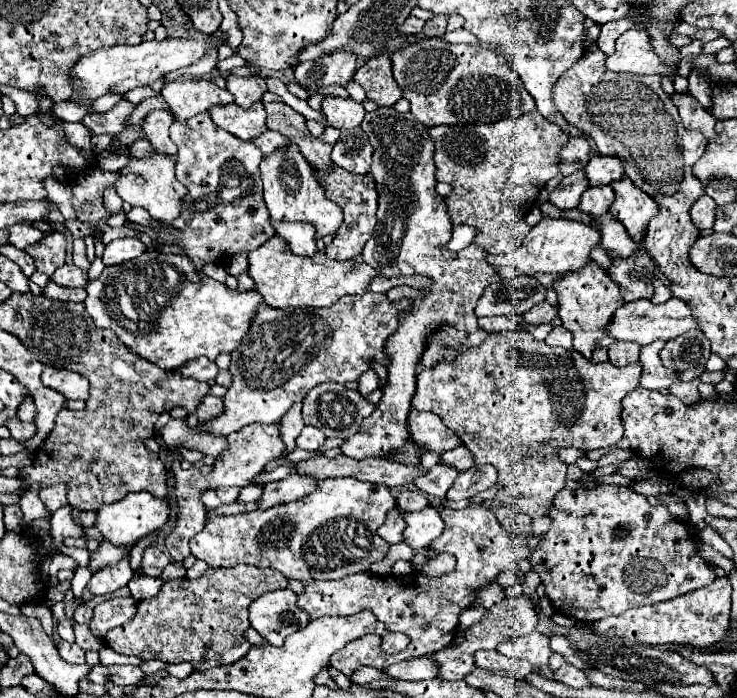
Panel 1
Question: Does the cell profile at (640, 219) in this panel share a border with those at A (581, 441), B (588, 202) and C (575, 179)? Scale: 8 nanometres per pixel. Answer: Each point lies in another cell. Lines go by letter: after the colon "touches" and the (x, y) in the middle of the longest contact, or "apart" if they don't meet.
A: apart
B: touches (613, 198)
C: apart

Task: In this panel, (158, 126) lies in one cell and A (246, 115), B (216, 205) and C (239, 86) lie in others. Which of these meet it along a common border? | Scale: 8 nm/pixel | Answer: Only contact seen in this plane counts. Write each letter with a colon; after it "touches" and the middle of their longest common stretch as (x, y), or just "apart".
A: apart
B: touches (172, 139)
C: apart

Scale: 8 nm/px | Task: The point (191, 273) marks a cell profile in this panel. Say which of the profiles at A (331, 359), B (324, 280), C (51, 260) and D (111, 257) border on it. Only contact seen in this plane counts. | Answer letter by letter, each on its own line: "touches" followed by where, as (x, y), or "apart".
A: touches (248, 330)
B: touches (261, 295)
C: apart
D: touches (127, 260)

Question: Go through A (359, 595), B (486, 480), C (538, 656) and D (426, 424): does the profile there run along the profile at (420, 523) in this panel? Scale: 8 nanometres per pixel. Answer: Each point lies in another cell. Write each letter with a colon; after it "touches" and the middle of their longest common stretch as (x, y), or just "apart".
A: touches (443, 530)
B: apart
C: apart
D: apart

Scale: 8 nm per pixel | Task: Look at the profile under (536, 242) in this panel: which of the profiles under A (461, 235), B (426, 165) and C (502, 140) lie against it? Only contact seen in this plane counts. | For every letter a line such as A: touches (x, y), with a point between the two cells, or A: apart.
A: apart
B: touches (488, 262)
C: touches (497, 254)

